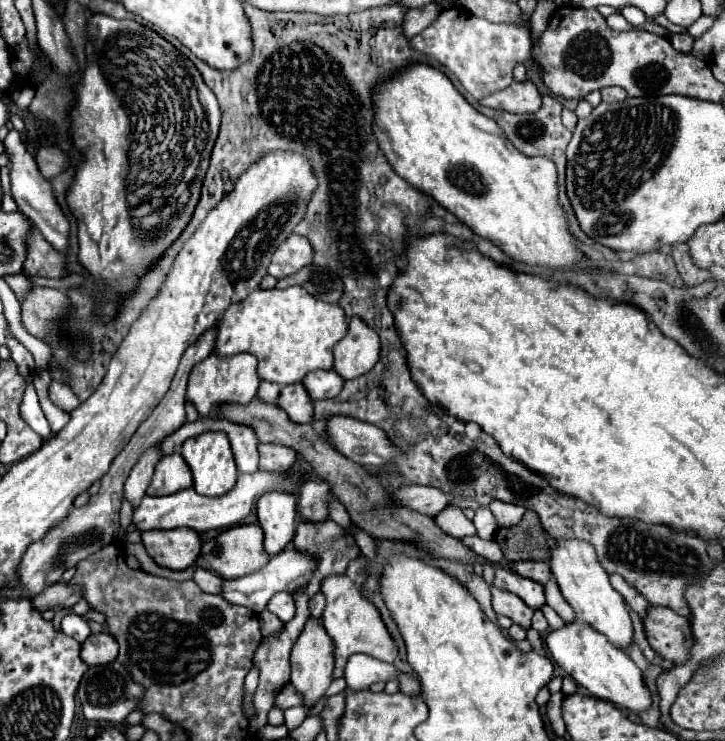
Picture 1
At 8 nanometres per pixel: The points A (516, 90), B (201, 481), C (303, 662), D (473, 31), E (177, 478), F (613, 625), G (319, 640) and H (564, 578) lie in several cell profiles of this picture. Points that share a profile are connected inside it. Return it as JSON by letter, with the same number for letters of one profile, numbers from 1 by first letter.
{"A":1,"B":2,"C":3,"D":4,"E":5,"F":6,"G":3,"H":6}

